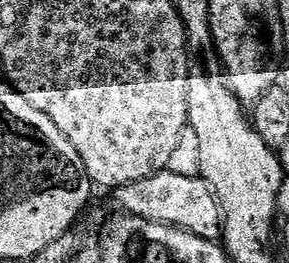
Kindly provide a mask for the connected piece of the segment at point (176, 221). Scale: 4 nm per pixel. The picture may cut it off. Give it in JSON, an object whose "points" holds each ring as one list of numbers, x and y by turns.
{"points":[[169,168,161,170,156,176,136,180,127,186,117,187,113,191,118,201,118,210,149,222,163,222,165,226,177,226,201,238,217,239,221,233,222,217,214,194,200,176,176,176]]}

